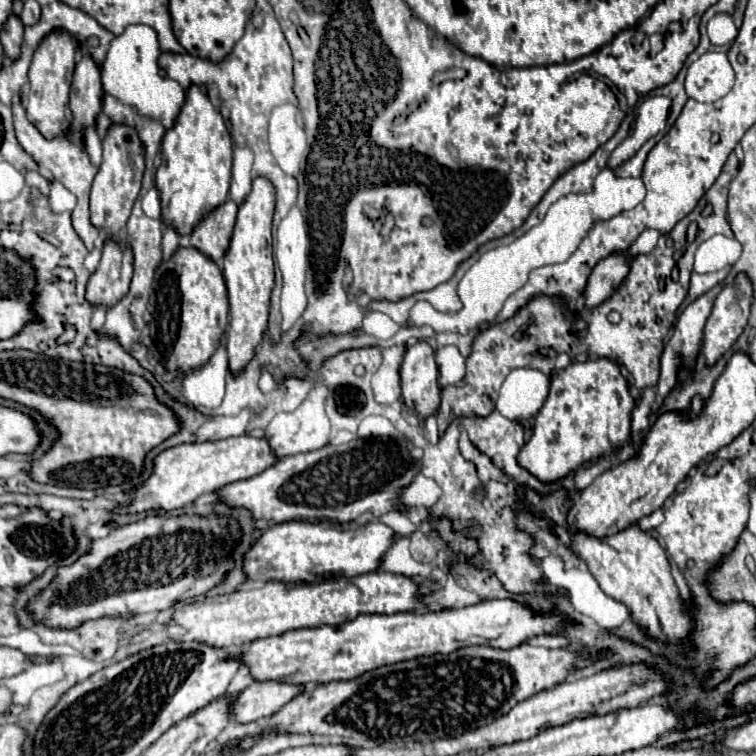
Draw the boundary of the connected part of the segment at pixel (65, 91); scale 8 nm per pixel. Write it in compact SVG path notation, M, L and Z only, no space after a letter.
M52 32L48 34L32 60L28 78L30 78L30 92L28 92L28 106L26 116L28 120L40 130L44 138L56 138L62 134L62 126L66 122L66 104L72 84L72 74L76 66L76 42L66 32Z

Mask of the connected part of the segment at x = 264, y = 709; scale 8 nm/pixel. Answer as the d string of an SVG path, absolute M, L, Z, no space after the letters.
M252 682L232 702L234 720L246 724L272 716L274 712L278 712L278 708L282 708L282 704L290 702L300 690L302 686L286 682Z

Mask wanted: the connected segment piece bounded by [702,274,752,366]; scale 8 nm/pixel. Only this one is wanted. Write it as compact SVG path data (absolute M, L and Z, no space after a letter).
M738 274L734 284L724 286L722 292L718 294L712 314L706 320L704 326L704 340L702 340L702 356L706 360L706 366L714 366L718 358L732 348L732 344L738 340L742 330L746 328L746 320L750 314L750 302L752 302L752 284L746 274Z

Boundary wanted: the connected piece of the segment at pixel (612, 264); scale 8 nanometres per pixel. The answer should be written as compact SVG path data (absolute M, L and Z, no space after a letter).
M612 254L606 260L600 260L582 292L584 304L588 308L600 306L604 300L608 300L614 290L620 286L620 282L626 278L628 272L628 258L624 254Z

